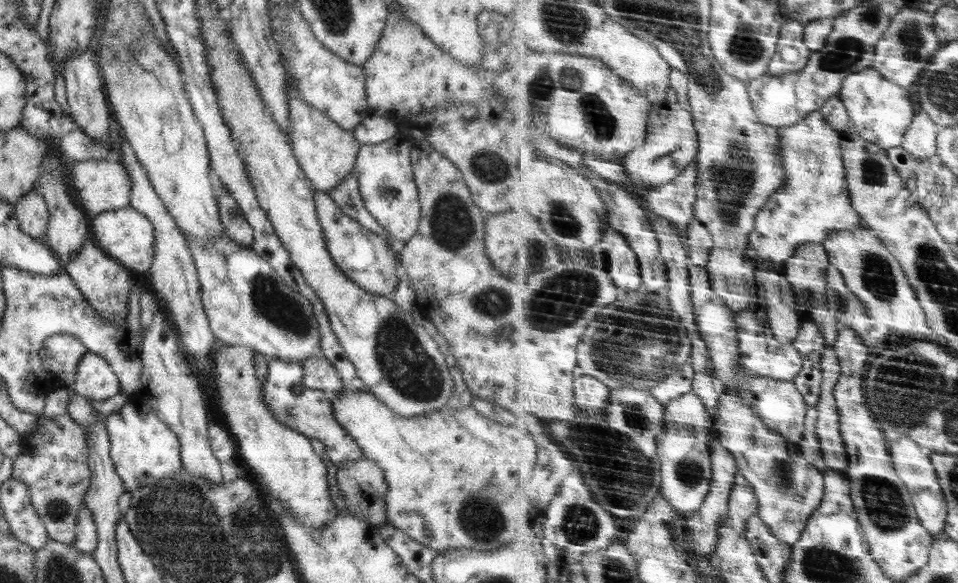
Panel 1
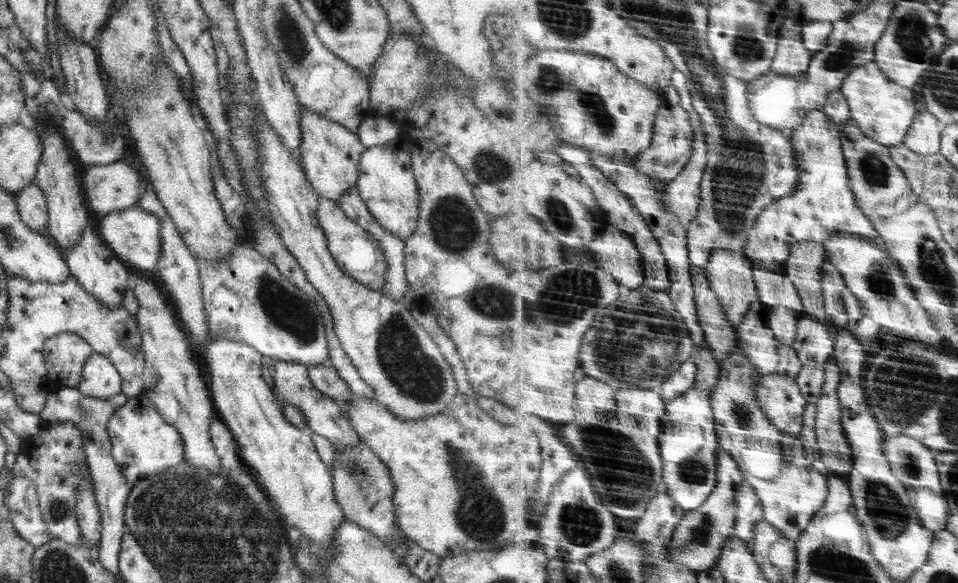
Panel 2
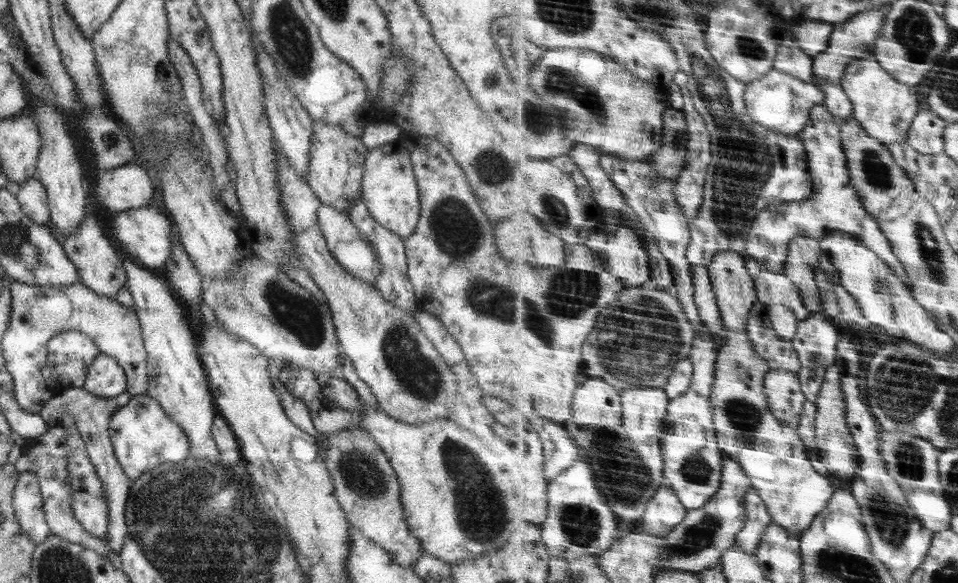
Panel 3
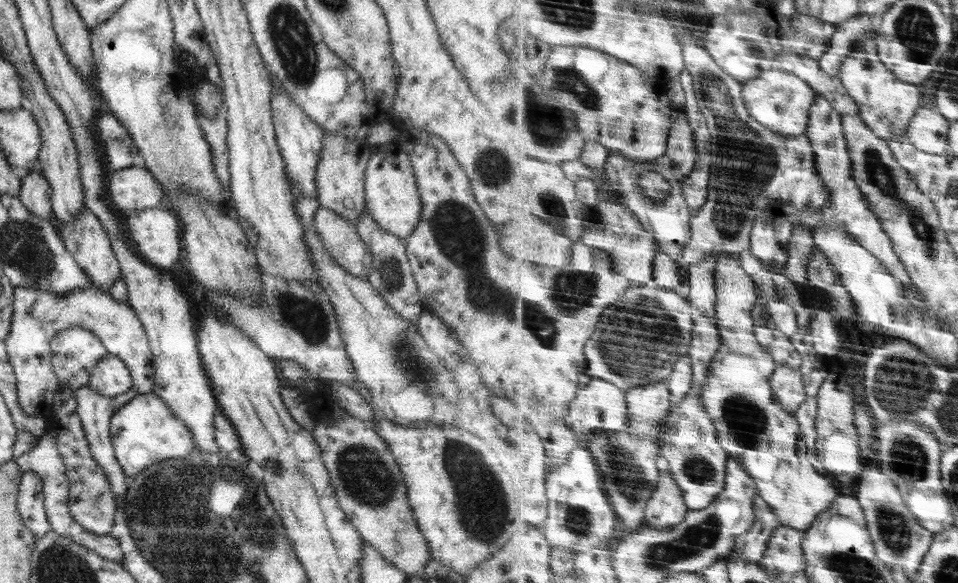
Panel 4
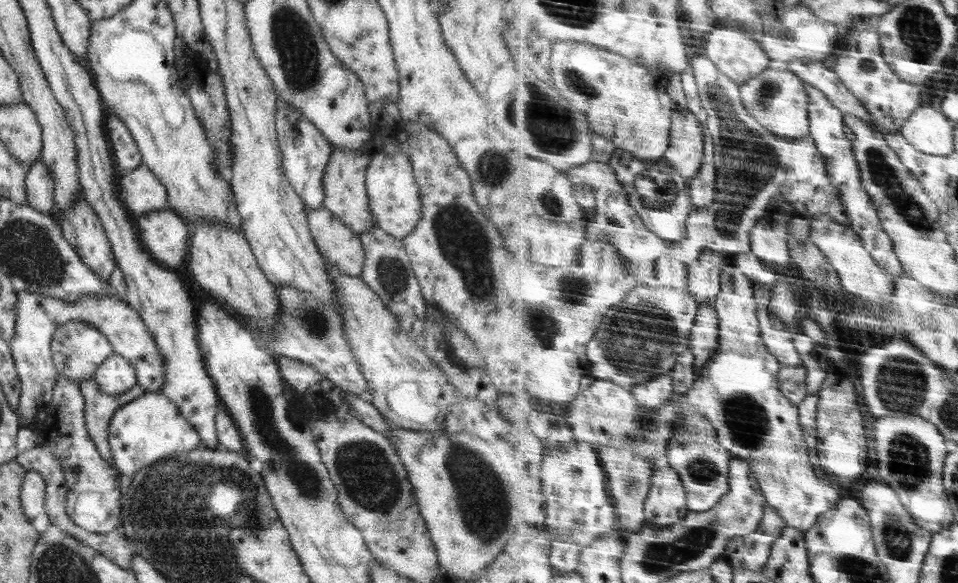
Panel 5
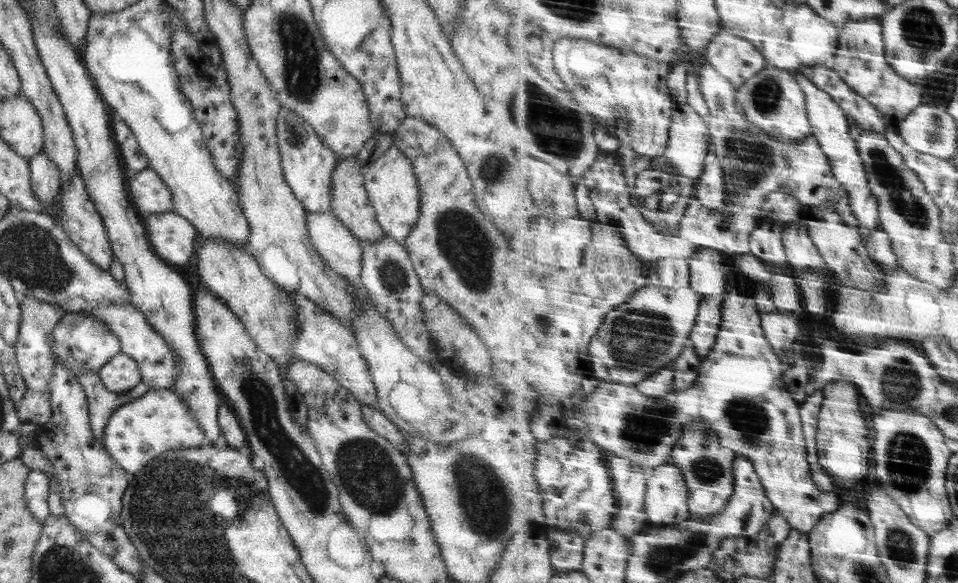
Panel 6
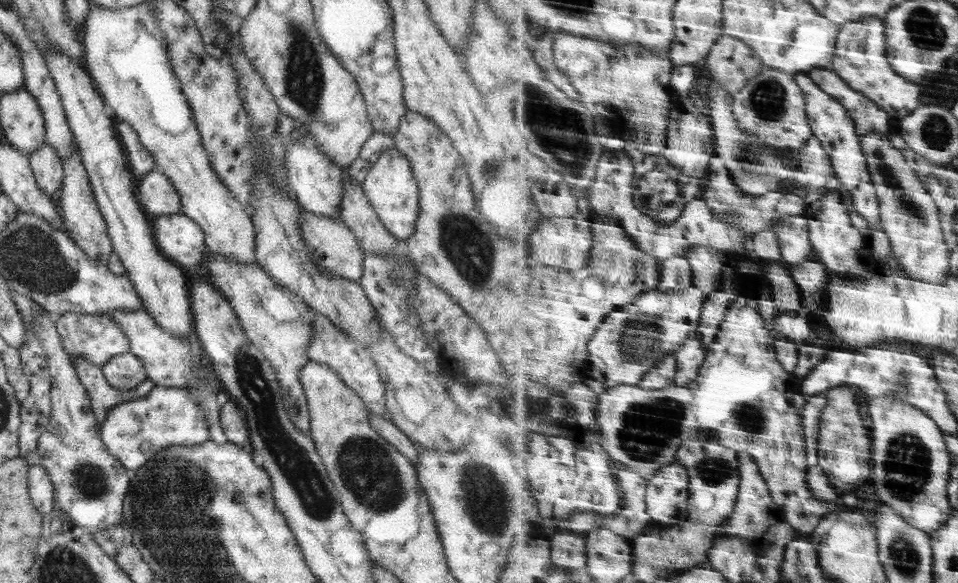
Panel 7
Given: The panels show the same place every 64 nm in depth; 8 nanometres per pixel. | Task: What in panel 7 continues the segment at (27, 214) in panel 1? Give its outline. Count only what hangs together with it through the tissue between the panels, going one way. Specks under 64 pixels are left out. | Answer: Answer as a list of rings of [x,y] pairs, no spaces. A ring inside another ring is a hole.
[[[44,142],[37,150],[27,154],[28,166],[37,188],[48,197],[60,188],[63,178],[62,162],[50,144]]]

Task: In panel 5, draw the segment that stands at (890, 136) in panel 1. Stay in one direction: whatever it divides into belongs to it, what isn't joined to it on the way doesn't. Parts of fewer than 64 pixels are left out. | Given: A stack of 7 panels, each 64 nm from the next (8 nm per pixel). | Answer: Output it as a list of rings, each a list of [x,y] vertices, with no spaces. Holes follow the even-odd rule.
[[[856,20],[853,34],[849,34],[842,54],[836,59],[834,71],[848,85],[848,89],[863,103],[874,120],[874,127],[884,135],[901,132],[907,119],[921,107],[921,90],[915,84],[901,80],[901,77],[887,64],[880,43],[879,30],[875,30],[869,20]]]

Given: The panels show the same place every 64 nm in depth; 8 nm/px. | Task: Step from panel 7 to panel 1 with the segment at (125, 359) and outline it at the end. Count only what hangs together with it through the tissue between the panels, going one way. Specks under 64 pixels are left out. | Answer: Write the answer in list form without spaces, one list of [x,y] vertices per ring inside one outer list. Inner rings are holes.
[[[87,350],[78,362],[71,385],[73,393],[88,401],[106,400],[119,394],[119,381],[103,358]]]

